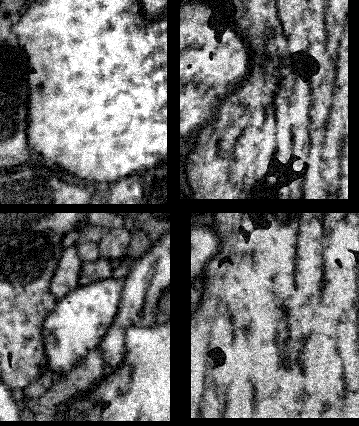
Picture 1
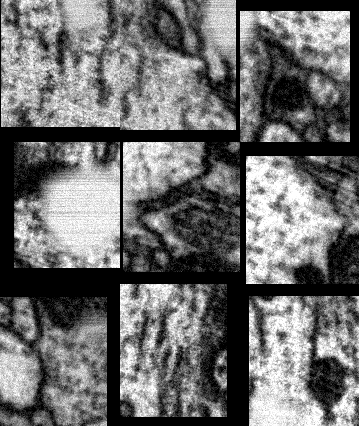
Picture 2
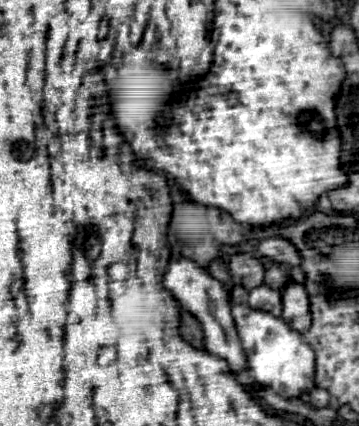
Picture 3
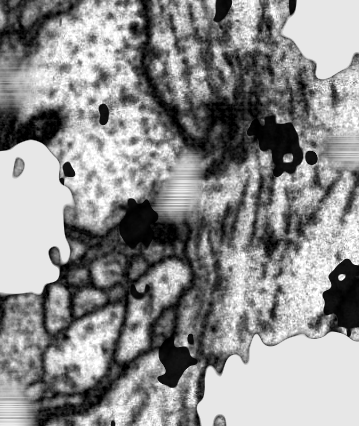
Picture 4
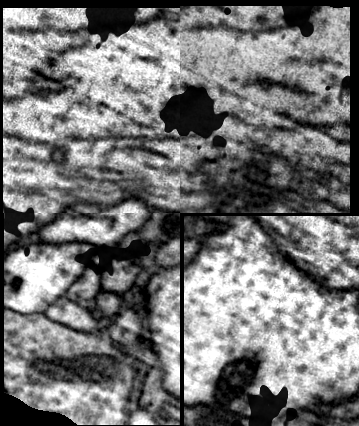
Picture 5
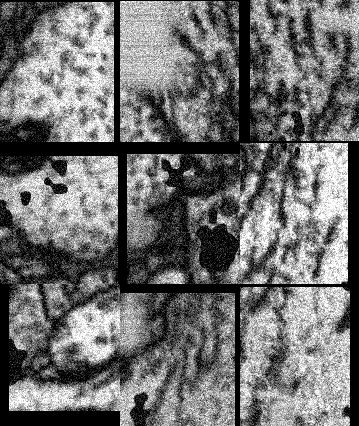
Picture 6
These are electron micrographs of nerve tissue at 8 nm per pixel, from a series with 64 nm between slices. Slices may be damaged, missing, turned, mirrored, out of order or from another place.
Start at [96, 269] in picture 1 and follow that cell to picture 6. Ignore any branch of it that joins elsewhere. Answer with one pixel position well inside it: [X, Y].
[91, 284]

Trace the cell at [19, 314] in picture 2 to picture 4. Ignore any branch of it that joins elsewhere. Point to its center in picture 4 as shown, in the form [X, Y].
[58, 299]

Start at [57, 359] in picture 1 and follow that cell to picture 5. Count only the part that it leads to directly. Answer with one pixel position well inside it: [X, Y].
[27, 279]

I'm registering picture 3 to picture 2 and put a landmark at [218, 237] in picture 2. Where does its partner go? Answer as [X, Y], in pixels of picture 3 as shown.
[346, 247]

